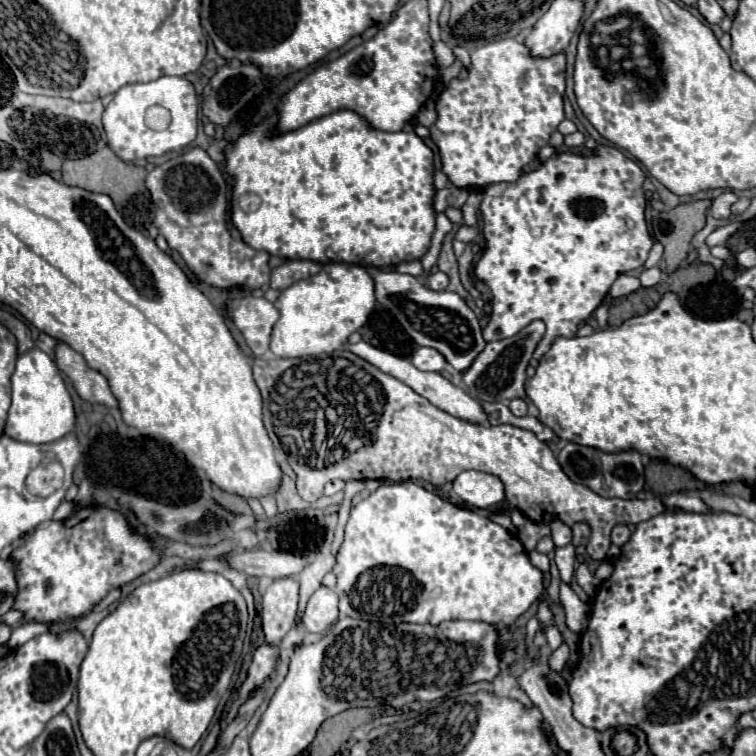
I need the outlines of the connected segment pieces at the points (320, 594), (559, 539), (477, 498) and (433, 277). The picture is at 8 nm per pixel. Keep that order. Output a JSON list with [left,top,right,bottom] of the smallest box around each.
[[303,586,337,632],[551,520,571,546],[453,470,505,508],[427,272,449,290]]

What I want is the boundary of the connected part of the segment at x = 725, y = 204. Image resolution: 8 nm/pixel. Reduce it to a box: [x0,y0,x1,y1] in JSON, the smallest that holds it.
[711,192,737,218]

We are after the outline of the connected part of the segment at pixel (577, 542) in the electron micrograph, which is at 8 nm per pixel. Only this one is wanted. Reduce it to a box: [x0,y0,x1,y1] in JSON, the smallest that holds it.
[573,524,589,546]

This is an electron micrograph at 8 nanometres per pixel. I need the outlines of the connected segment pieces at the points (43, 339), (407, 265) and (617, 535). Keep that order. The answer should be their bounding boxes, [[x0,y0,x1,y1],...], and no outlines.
[[35,334,59,356],[395,260,423,276],[611,526,631,546]]

